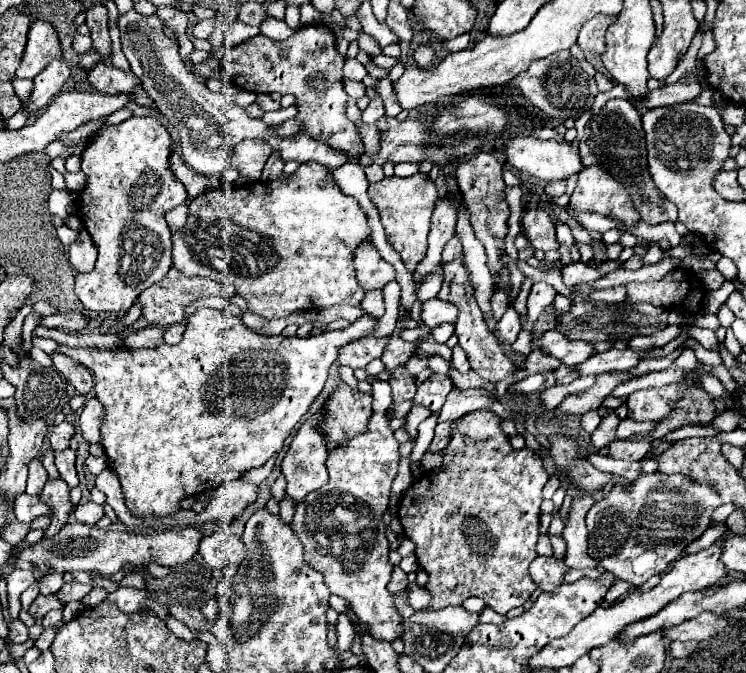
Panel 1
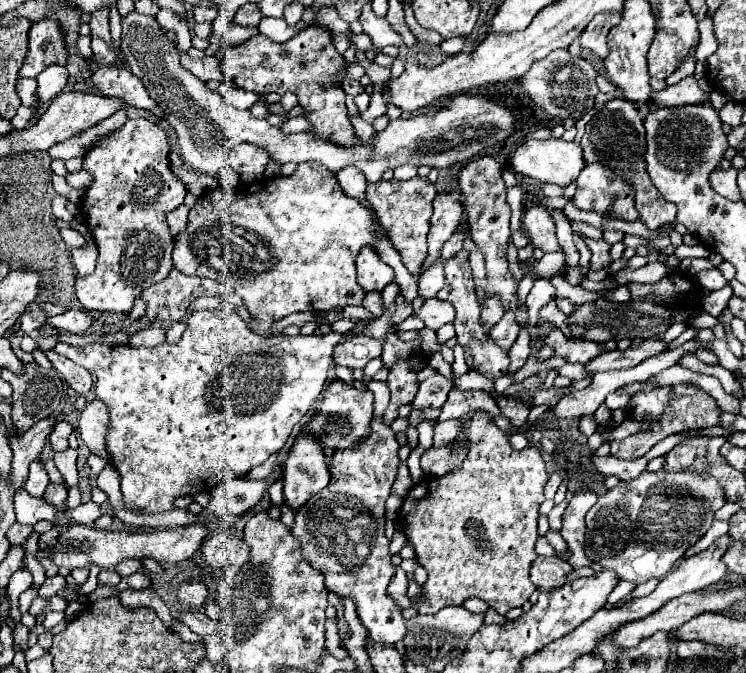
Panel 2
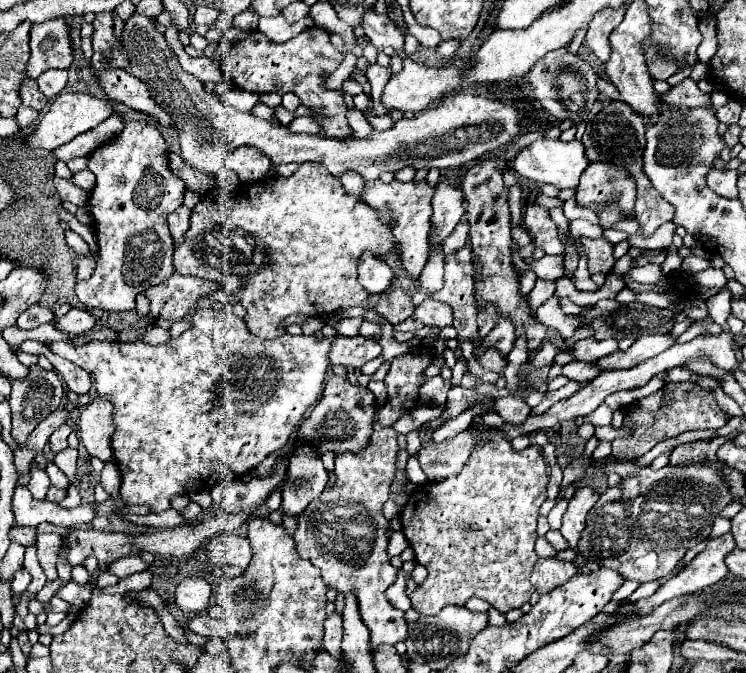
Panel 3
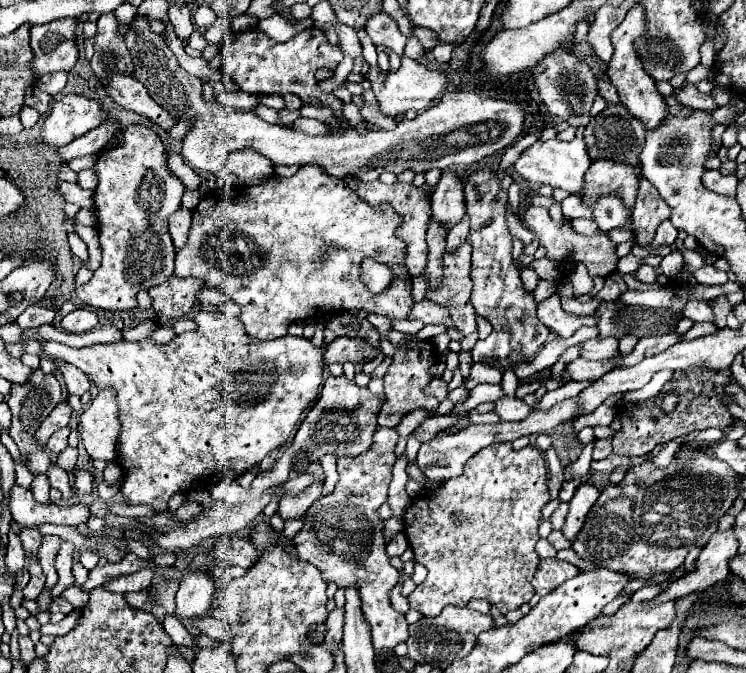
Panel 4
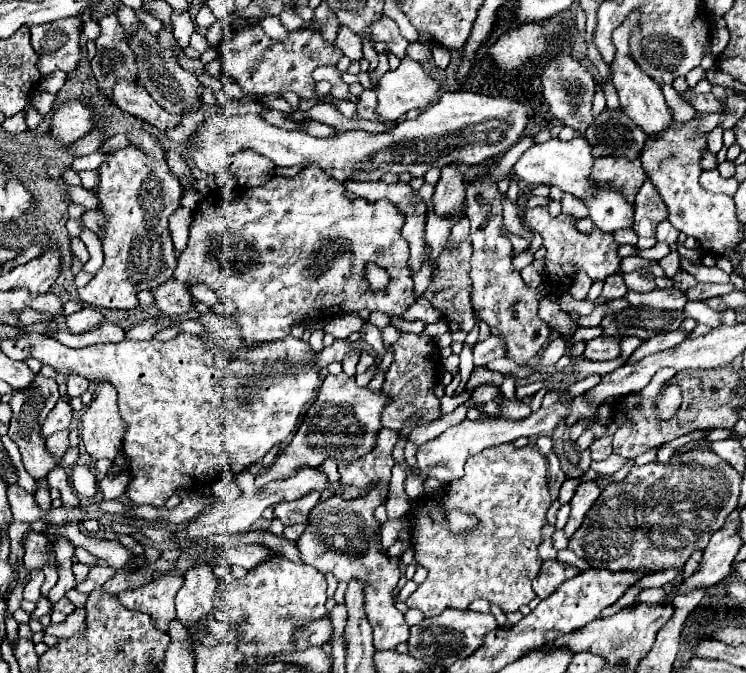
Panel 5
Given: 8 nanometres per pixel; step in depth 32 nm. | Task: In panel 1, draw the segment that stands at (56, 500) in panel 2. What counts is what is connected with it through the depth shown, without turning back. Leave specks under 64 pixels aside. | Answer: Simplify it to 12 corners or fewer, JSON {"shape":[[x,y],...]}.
{"shape":[[48,480],[38,500],[50,508],[50,532],[70,518],[70,488]]}

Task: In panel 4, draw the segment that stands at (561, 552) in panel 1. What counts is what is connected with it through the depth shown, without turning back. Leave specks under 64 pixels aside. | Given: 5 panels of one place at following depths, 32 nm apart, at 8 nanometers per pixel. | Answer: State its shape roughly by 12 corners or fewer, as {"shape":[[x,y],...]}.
{"shape":[[560,530],[547,539],[557,551],[571,547]]}

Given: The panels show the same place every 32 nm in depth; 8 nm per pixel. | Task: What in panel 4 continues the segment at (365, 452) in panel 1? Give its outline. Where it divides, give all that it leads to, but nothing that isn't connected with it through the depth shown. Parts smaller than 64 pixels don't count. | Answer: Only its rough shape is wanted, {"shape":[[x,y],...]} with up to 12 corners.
{"shape":[[398,432],[338,458],[334,492],[308,508],[298,556],[338,588],[358,588],[378,652],[408,638],[388,592],[378,508]]}

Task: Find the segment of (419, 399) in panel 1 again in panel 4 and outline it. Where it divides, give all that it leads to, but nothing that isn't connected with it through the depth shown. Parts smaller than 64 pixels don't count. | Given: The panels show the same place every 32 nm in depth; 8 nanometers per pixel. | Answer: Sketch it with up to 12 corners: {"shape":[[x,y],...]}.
{"shape":[[440,376],[428,382],[428,396],[446,400],[448,384]]}

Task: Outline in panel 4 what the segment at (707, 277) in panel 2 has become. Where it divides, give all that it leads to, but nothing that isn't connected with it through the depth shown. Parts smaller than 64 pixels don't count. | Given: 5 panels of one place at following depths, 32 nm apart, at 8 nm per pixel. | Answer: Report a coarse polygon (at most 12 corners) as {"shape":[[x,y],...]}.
{"shape":[[712,265],[700,270],[686,270],[697,283],[722,285],[728,282],[724,274]]}

